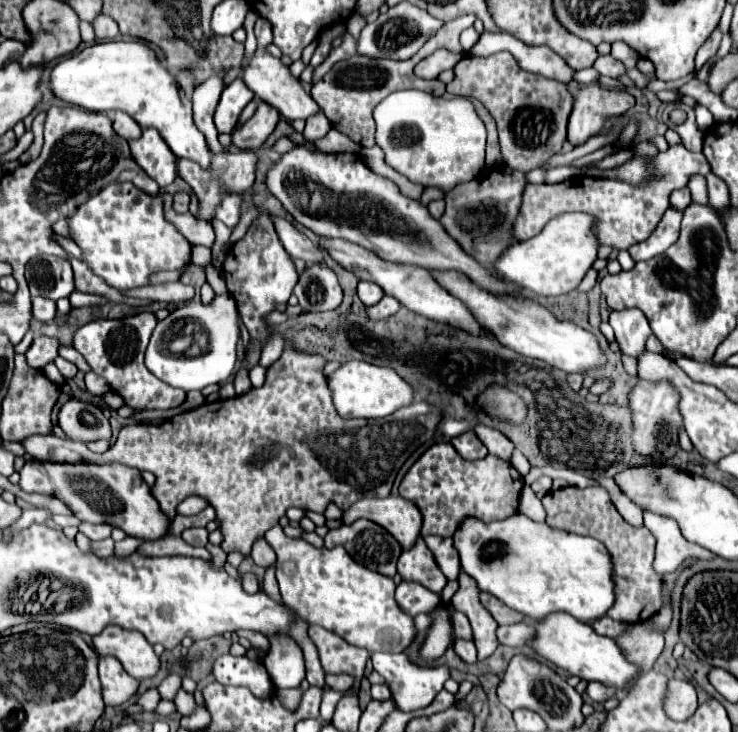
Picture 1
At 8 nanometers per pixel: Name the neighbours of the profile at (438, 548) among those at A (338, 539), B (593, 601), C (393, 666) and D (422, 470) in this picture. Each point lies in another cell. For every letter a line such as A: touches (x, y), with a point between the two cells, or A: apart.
A: apart
B: touches (458, 553)
C: apart
D: touches (438, 535)

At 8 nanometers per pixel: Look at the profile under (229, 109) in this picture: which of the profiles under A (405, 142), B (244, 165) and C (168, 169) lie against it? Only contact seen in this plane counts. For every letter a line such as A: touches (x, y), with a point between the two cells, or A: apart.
A: apart
B: apart
C: apart

